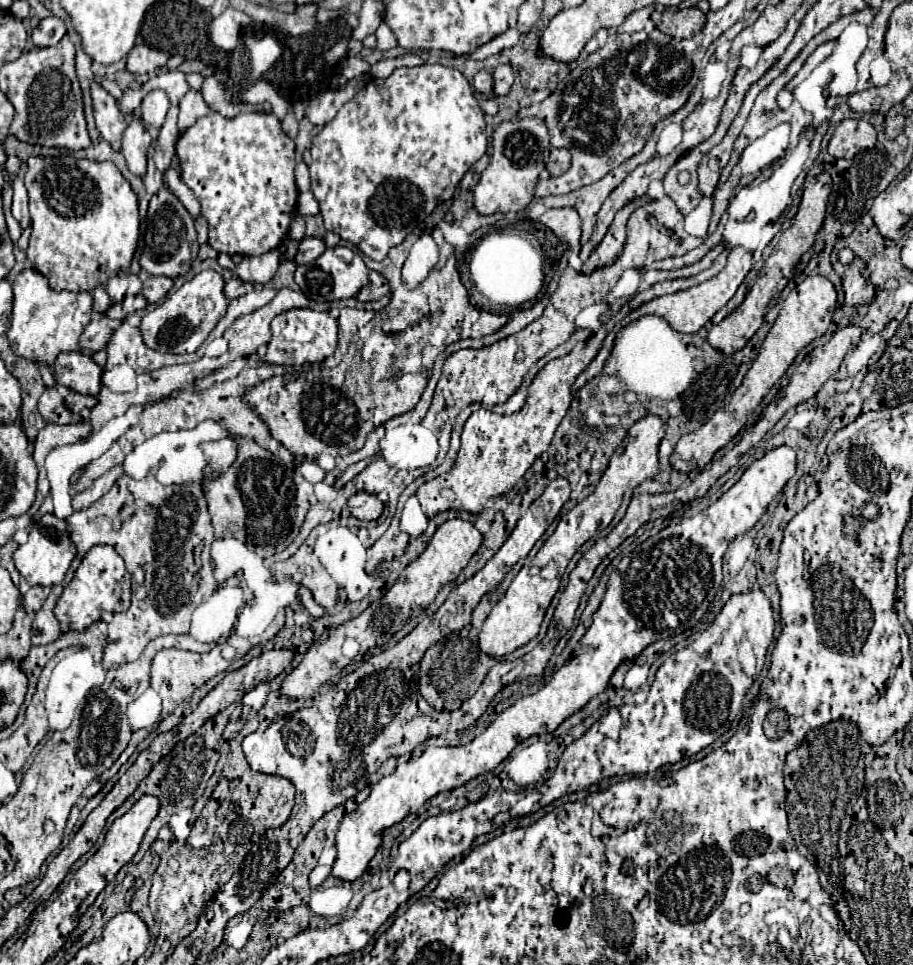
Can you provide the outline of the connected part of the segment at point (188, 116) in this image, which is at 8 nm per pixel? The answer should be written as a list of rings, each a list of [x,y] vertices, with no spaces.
[[[190,89],[184,95],[184,99],[180,101],[180,113],[178,113],[178,129],[180,129],[180,133],[186,131],[190,125],[194,125],[196,119],[200,119],[200,117],[204,117],[208,113],[212,113],[212,109],[210,109],[210,105],[206,105],[202,93]]]

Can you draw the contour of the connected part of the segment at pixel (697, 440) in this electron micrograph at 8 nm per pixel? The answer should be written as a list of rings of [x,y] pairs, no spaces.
[[[822,275],[806,277],[798,287],[794,287],[790,291],[790,295],[786,297],[772,329],[768,331],[768,335],[760,347],[760,355],[754,359],[752,367],[744,375],[742,385],[734,391],[730,403],[726,407],[722,407],[720,411],[716,411],[714,417],[708,423],[704,423],[700,429],[680,437],[676,449],[670,457],[672,467],[676,471],[690,473],[690,471],[702,469],[706,463],[710,463],[714,453],[718,449],[722,449],[728,441],[732,441],[738,435],[738,431],[746,425],[748,415],[760,405],[760,401],[770,391],[770,387],[788,371],[788,367],[800,353],[800,349],[804,349],[808,343],[812,343],[814,339],[822,337],[828,331],[834,311],[836,311],[836,289],[826,277],[822,277]]]

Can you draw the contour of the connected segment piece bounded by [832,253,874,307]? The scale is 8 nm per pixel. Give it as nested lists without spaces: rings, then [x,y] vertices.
[[[834,253],[832,265],[834,271],[842,277],[842,287],[848,305],[860,307],[860,305],[868,305],[874,299],[874,285],[870,283],[866,275],[866,263],[860,257],[856,257],[850,265],[842,265]]]

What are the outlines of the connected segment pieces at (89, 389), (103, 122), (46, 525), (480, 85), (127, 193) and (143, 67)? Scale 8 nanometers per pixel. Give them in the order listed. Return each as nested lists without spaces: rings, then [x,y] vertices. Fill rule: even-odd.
[[[80,351],[60,353],[54,361],[54,381],[68,389],[84,395],[98,395],[102,369],[92,361],[90,355]]]
[[[92,81],[92,101],[94,101],[94,119],[100,135],[110,143],[114,151],[120,151],[122,133],[128,127],[122,111],[118,109],[116,99],[102,89],[96,81]]]
[[[44,515],[40,521],[32,525],[28,541],[16,549],[14,563],[30,587],[52,587],[64,581],[64,575],[74,557],[76,557],[76,545],[70,541],[66,521],[54,515]]]
[[[486,71],[476,73],[476,77],[474,77],[474,89],[482,97],[492,97],[492,85],[494,85],[494,81],[492,81],[492,75],[490,73],[486,73]]]
[[[72,155],[60,157],[30,157],[24,173],[24,185],[30,197],[30,223],[32,235],[26,249],[28,261],[48,277],[54,291],[94,291],[104,285],[108,277],[126,269],[136,251],[140,217],[138,199],[130,189],[130,183],[122,177],[112,161],[74,159]]]
[[[134,45],[132,51],[126,57],[126,71],[132,75],[148,75],[158,71],[160,67],[166,65],[168,53],[160,49],[152,49],[148,45]]]

